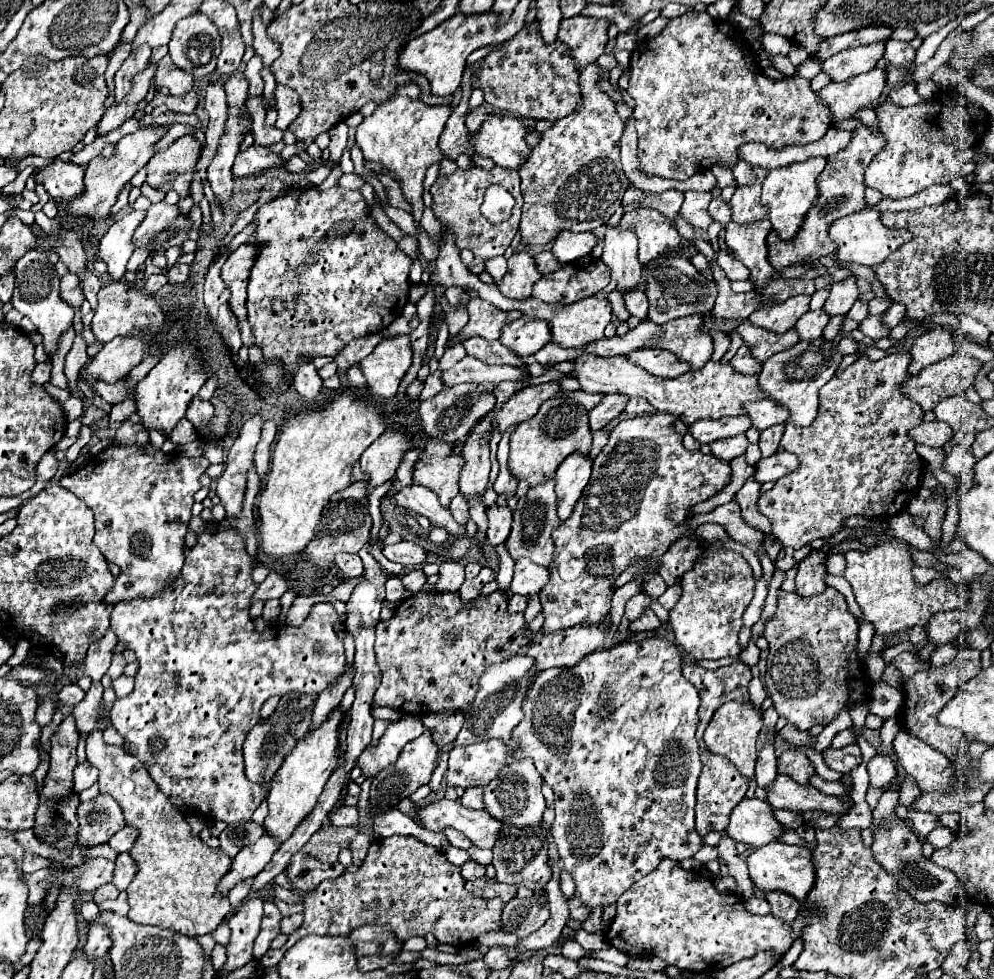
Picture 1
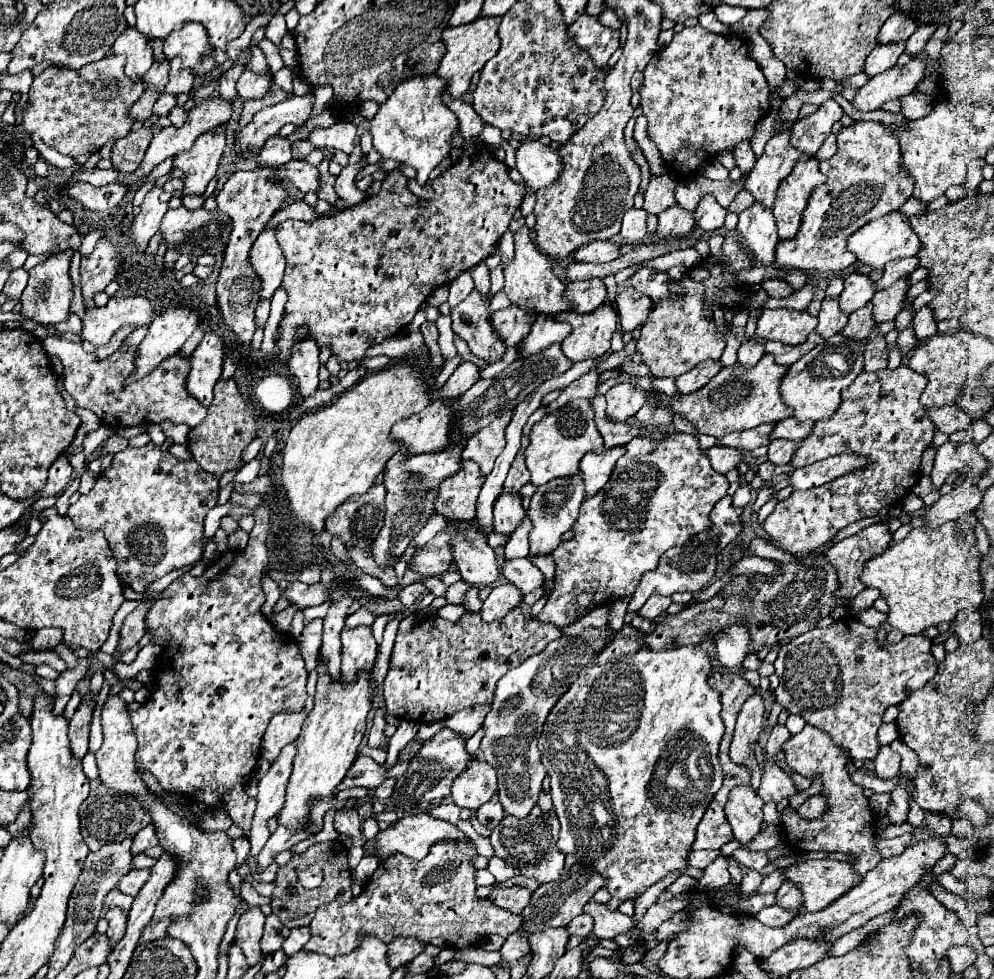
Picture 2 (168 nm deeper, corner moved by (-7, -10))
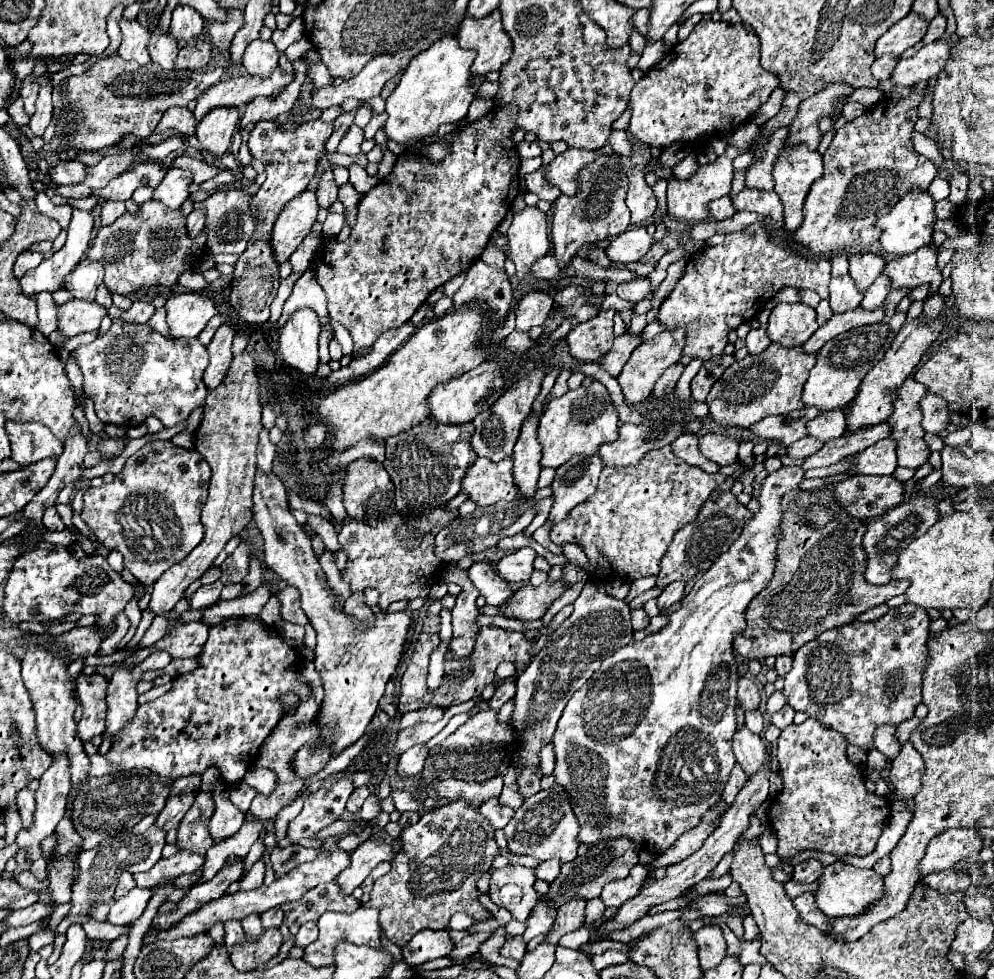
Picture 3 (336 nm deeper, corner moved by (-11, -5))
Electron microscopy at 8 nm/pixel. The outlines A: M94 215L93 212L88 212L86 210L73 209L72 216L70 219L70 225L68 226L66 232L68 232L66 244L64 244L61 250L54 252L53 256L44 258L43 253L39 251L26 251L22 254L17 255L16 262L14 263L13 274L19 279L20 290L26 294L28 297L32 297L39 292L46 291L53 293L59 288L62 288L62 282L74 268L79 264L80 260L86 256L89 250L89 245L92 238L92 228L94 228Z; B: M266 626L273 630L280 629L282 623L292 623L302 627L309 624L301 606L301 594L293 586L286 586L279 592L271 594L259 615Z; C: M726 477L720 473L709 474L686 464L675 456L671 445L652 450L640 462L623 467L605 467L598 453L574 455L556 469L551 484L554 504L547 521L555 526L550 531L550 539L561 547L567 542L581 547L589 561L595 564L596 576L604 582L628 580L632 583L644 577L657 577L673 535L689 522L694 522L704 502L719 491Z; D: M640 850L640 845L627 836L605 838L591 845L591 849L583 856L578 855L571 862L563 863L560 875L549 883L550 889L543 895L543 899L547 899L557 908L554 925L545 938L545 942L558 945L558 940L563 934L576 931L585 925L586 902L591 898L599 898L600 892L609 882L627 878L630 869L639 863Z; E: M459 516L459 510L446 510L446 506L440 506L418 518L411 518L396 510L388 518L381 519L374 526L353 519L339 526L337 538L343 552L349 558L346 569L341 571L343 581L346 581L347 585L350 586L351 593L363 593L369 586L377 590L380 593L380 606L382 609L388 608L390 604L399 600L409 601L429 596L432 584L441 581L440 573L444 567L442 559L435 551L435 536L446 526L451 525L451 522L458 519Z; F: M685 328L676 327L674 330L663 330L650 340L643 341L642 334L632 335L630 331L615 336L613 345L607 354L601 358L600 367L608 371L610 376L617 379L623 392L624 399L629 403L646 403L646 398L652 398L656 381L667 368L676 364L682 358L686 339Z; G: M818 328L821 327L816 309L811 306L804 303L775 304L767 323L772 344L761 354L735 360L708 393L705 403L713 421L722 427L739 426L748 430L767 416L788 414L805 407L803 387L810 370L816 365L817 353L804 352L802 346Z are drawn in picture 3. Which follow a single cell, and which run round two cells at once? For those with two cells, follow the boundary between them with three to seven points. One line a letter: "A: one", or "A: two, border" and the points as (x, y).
A: two, border (45, 259), (35, 267), (28, 269), (18, 278)
B: two, border (274, 593), (280, 605), (278, 613), (283, 622)
C: two, border (604, 466), (597, 479), (595, 491), (555, 525)
D: two, border (587, 900), (583, 897), (575, 896), (557, 909)
E: one
F: two, border (643, 341), (630, 354), (617, 378)
G: two, border (772, 343), (777, 342), (786, 347), (801, 347)

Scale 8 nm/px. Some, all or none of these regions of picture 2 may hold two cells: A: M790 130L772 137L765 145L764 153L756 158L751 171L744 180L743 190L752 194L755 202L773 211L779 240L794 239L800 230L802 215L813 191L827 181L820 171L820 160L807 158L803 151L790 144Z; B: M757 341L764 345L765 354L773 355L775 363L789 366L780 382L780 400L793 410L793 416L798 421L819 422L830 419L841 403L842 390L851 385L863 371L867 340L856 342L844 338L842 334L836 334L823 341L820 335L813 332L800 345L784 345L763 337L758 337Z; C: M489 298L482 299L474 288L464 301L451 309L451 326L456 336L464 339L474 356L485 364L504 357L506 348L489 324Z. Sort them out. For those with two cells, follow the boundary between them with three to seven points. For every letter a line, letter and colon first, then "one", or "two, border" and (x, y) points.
A: two, border (806, 157), (804, 160), (801, 159), (778, 185), (772, 209)
B: two, border (823, 341), (805, 353), (788, 365)
C: one

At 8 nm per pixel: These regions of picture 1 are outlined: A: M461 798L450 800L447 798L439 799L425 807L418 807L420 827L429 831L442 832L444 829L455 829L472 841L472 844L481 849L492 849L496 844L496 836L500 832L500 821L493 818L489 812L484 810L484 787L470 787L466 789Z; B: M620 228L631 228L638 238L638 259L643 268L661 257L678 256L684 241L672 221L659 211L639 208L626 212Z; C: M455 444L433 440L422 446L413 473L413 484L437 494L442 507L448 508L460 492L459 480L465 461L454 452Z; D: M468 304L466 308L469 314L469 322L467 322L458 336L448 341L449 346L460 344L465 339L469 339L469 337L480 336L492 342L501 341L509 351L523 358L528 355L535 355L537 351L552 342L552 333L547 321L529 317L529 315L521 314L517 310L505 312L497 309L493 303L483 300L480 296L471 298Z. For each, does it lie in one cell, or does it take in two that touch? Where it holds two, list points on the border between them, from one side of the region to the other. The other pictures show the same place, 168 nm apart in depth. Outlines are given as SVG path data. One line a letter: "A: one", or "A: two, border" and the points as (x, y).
A: two, border (460, 798), (459, 800), (465, 806), (483, 810)
B: one
C: one
D: two, border (521, 316), (509, 322), (501, 330), (498, 340)

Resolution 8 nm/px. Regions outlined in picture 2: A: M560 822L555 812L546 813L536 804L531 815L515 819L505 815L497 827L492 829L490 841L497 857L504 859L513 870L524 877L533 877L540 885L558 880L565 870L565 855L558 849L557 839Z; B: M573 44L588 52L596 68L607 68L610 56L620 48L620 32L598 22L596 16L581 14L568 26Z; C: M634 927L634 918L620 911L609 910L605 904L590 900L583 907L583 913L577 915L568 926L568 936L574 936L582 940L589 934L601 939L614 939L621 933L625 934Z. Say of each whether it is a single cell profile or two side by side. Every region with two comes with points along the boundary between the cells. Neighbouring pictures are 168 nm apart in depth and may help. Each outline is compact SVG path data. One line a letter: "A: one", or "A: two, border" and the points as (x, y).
A: one
B: one
C: two, border (583, 912), (592, 920), (591, 933)

